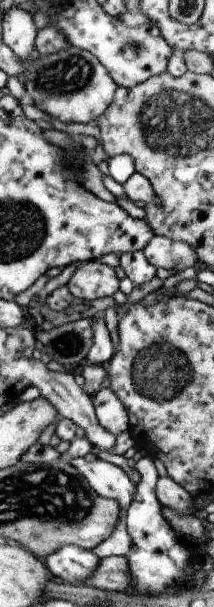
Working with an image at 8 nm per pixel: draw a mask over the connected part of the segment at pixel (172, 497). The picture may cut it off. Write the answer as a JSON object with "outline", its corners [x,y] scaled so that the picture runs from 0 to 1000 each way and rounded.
{"outline":[[[780,783],[738,786],[729,797],[734,824],[762,835],[785,835],[841,848],[916,845],[921,835],[893,815]]]}

